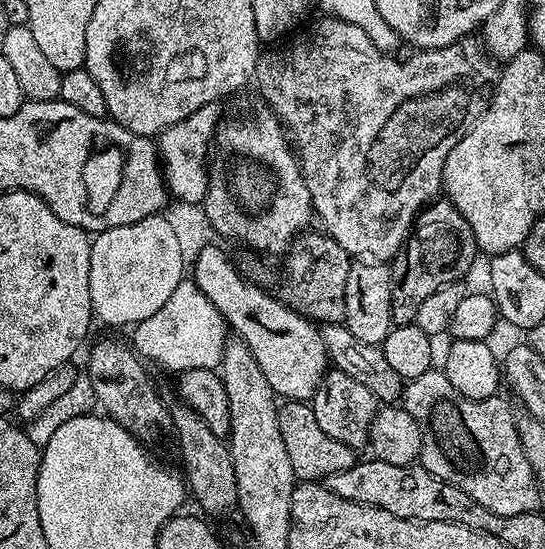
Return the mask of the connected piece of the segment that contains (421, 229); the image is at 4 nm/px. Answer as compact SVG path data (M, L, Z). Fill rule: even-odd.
M435 199L420 209L406 241L390 262L394 324L412 324L421 302L428 295L441 291L441 287L449 283L463 281L475 261L475 253L477 246L473 231L452 201Z

